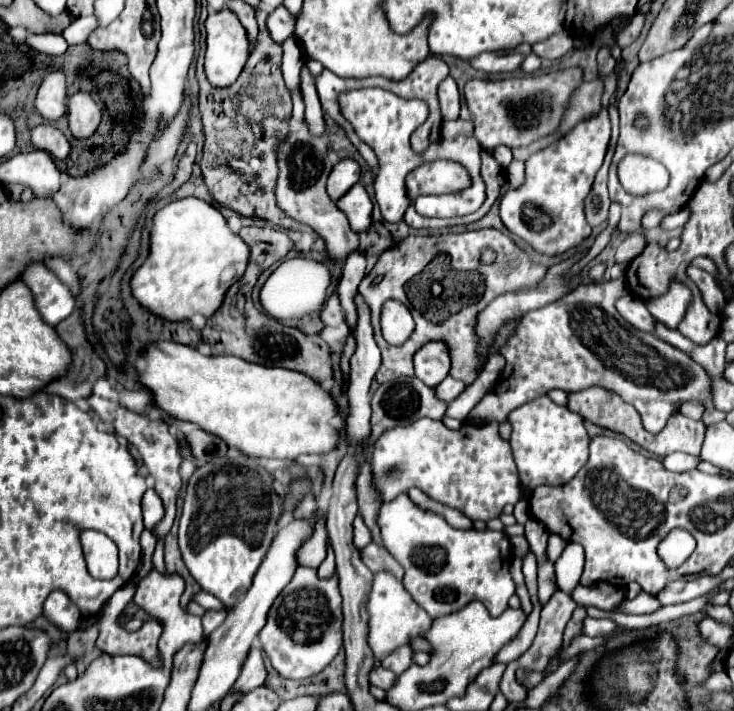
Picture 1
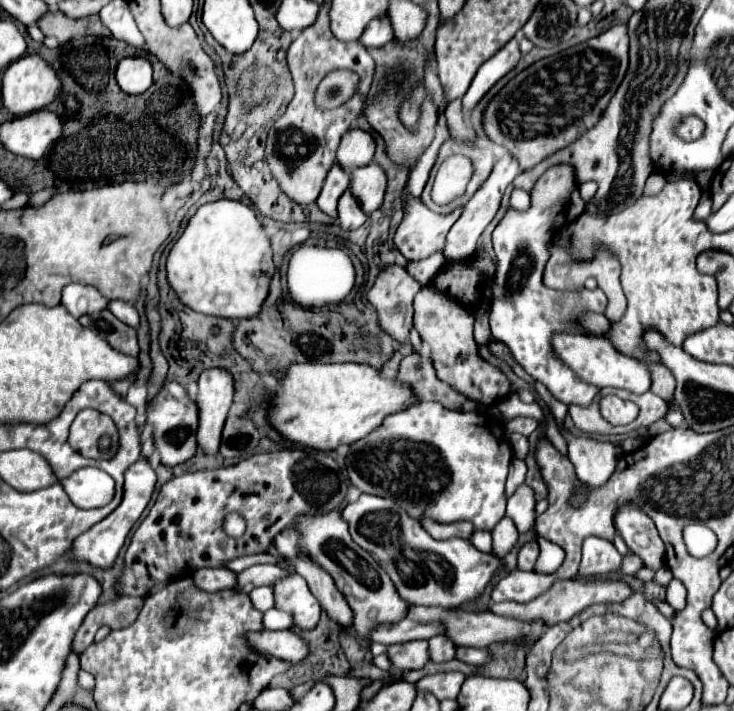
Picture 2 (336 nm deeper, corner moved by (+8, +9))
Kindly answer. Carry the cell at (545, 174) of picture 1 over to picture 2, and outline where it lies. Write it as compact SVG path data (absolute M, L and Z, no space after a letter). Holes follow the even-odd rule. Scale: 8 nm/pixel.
M571 166L549 168L535 184L531 192L531 208L527 212L507 210L503 220L493 232L493 248L497 256L497 272L493 278L493 298L489 328L493 338L509 346L513 358L523 366L523 370L535 380L543 382L549 392L565 402L577 406L589 406L599 394L599 386L587 384L569 366L557 358L551 346L553 334L585 334L579 328L579 320L587 312L603 314L607 308L607 296L601 290L579 290L555 292L543 284L543 268L549 258L551 232L567 222L573 222L583 212L583 200L579 198L579 188L575 184L575 174Z

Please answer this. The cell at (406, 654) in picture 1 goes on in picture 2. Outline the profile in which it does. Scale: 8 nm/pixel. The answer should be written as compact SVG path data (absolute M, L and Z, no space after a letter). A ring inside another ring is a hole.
M427 640L393 644L387 648L387 654L389 654L395 670L399 670L399 672L419 670L429 662L429 644L427 644Z

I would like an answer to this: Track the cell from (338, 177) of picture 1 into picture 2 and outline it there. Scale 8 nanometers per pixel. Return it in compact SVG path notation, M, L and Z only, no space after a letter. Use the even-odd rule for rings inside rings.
M351 128L341 138L337 150L337 162L341 164L341 168L351 170L369 164L373 160L373 154L375 154L375 140L371 132L361 128Z

